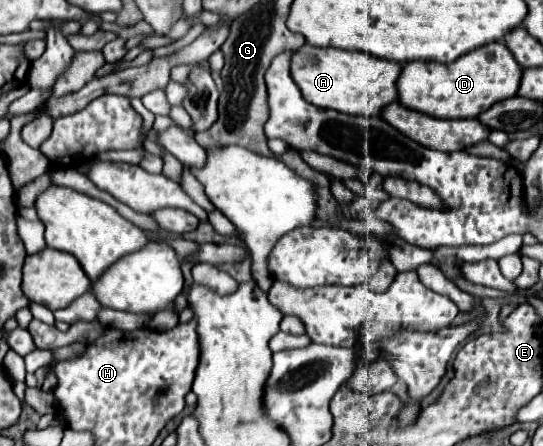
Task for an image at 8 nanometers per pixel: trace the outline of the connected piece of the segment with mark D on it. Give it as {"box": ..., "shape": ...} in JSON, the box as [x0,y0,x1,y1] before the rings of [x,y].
{"box":[397,41,521,119],"shape":[[[497,41],[497,45],[465,53],[465,57],[449,65],[429,65],[429,61],[403,63],[401,77],[397,79],[397,95],[401,105],[437,119],[475,119],[477,113],[483,113],[493,103],[517,95],[519,81],[521,67],[507,45]]]}

